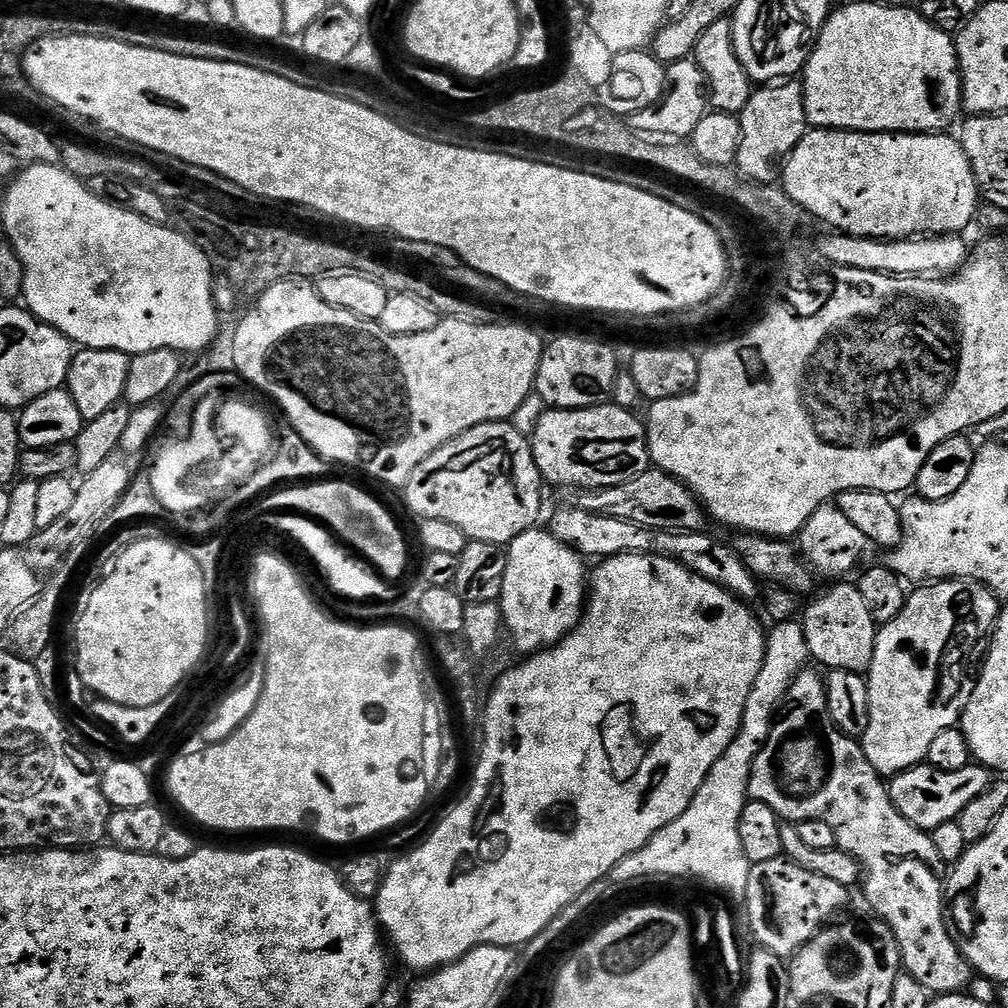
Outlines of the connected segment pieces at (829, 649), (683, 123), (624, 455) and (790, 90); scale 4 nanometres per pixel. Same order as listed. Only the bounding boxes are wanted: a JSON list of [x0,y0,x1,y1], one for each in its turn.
[[802,582,878,673],[626,58,709,142],[530,402,650,490],[735,82,810,184]]

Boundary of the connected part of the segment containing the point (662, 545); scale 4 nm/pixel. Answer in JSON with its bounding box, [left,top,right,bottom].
[550,506,761,602]

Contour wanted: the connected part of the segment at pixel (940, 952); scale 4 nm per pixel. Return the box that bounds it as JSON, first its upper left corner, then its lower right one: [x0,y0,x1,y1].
[748,670,973,995]

